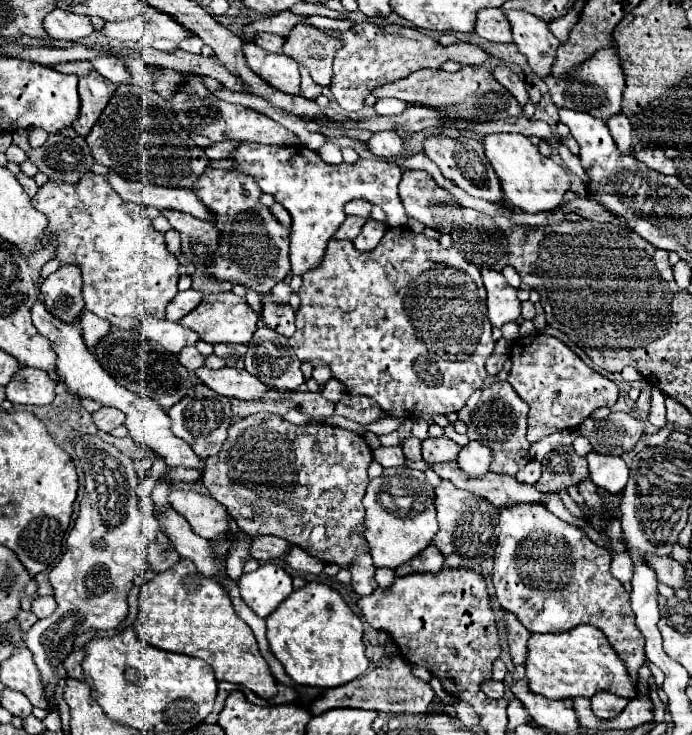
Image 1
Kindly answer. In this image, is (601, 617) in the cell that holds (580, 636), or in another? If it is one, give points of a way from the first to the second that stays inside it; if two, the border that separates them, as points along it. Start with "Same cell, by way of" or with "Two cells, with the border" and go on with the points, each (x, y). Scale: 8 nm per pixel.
Two cells, with the border (541, 633), (558, 633), (571, 630), (578, 626), (578, 624), (591, 624), (604, 633), (604, 636), (608, 639), (608, 644), (612, 646), (618, 656)

